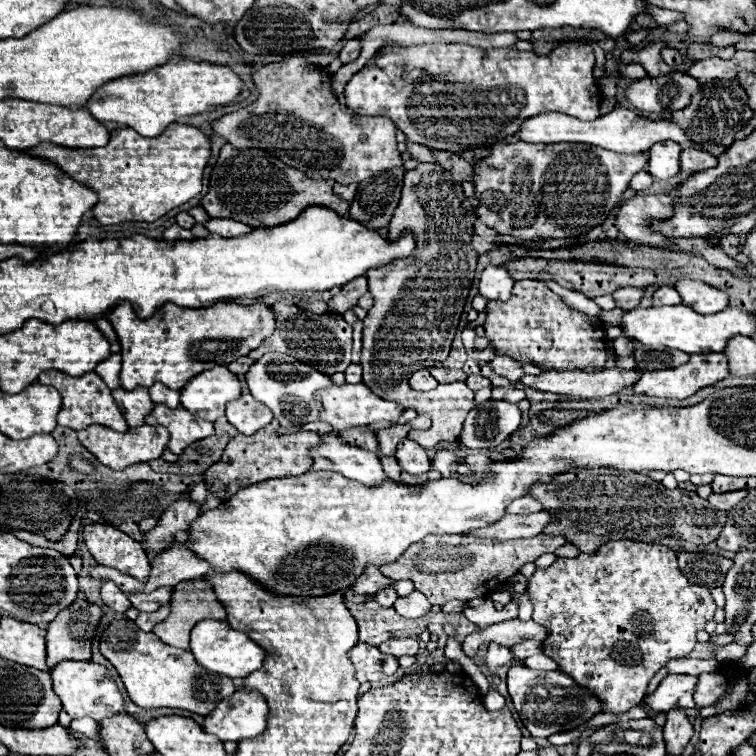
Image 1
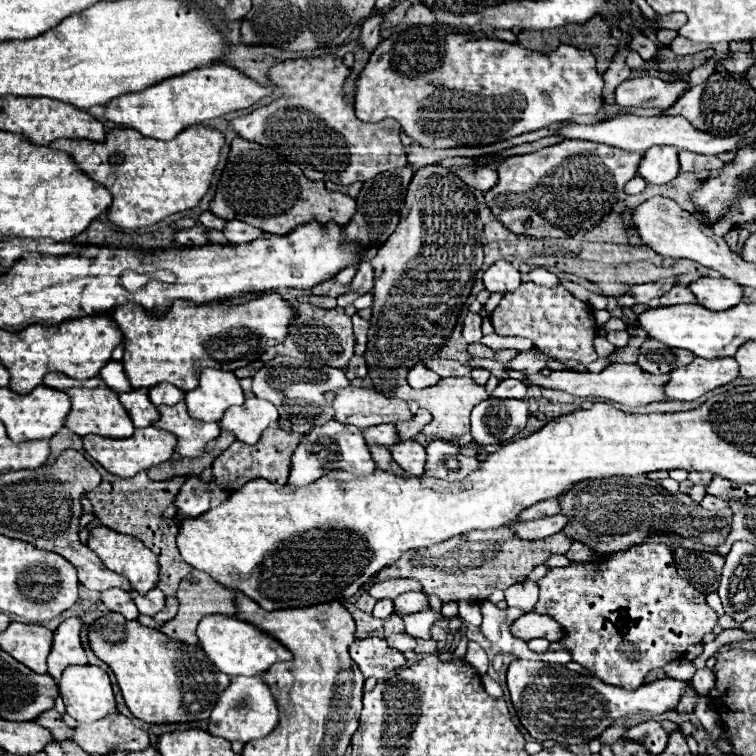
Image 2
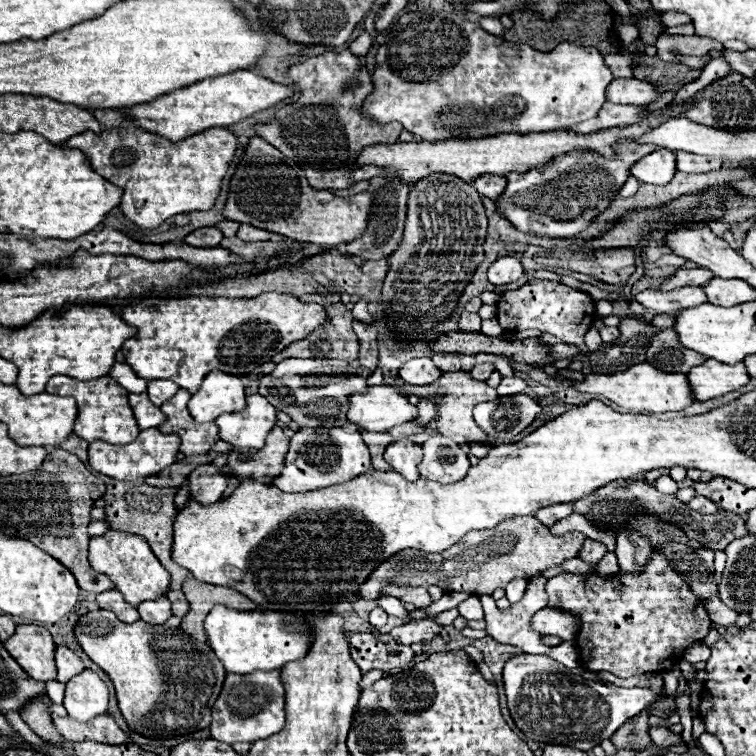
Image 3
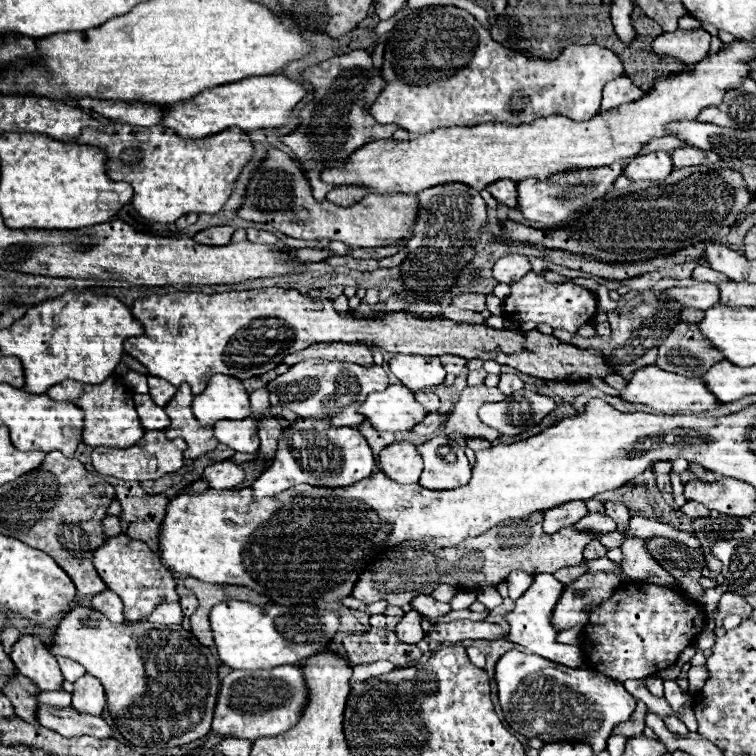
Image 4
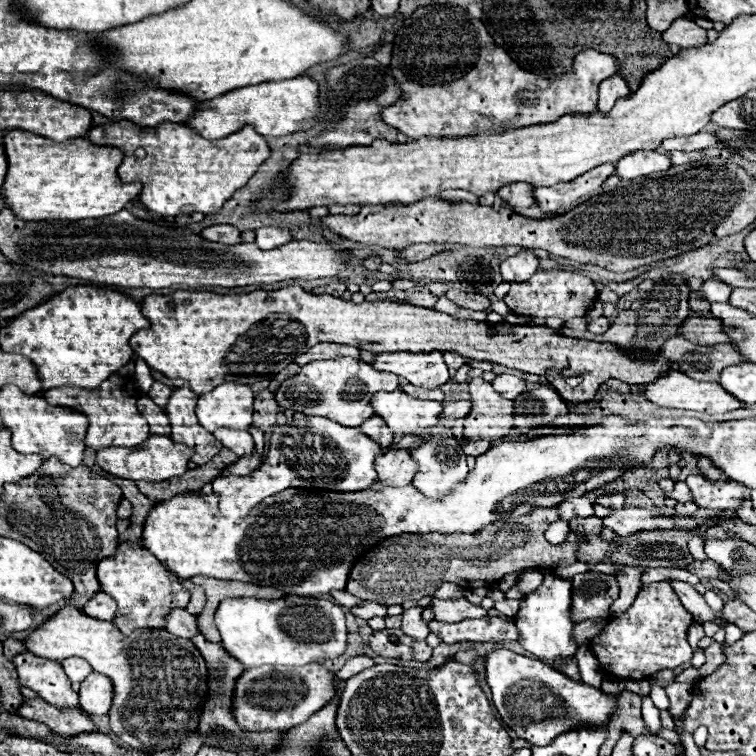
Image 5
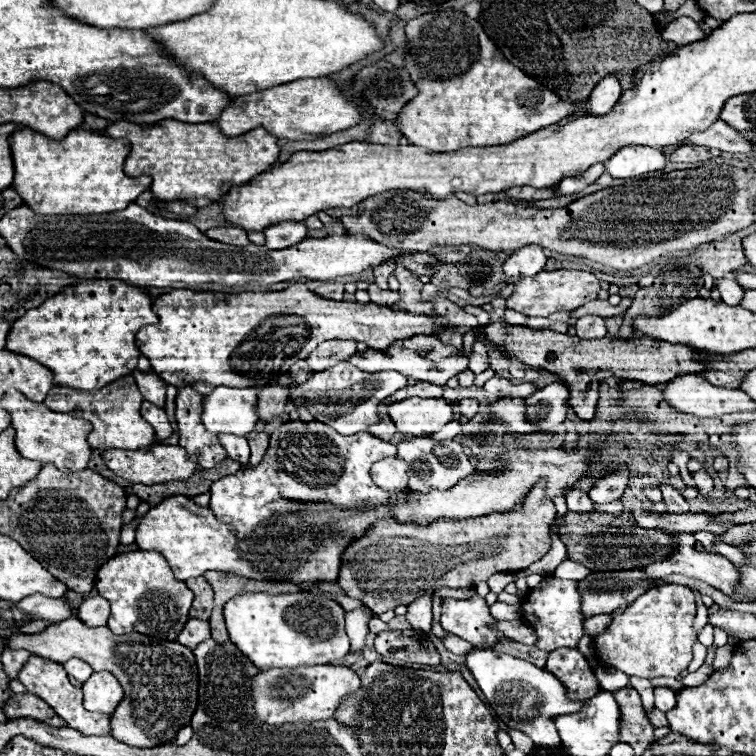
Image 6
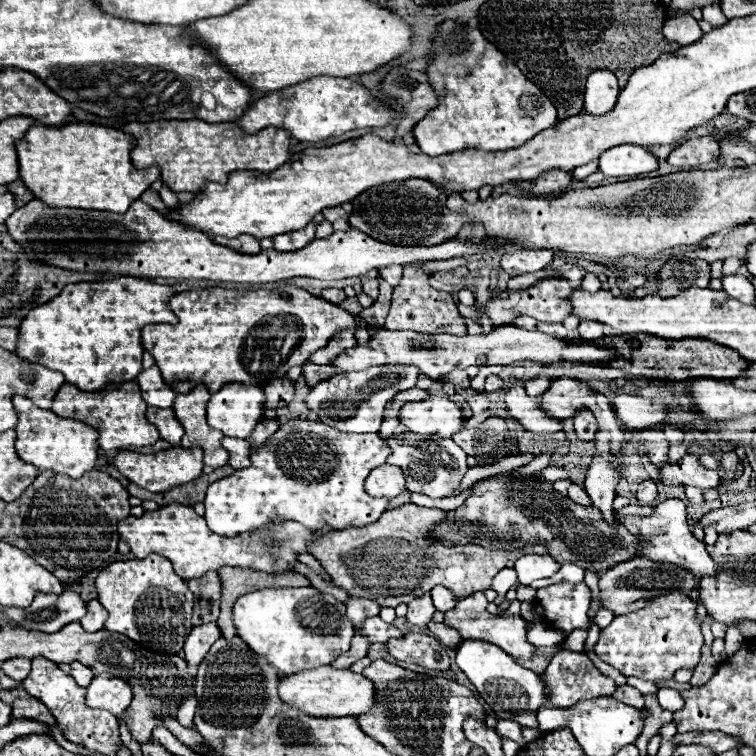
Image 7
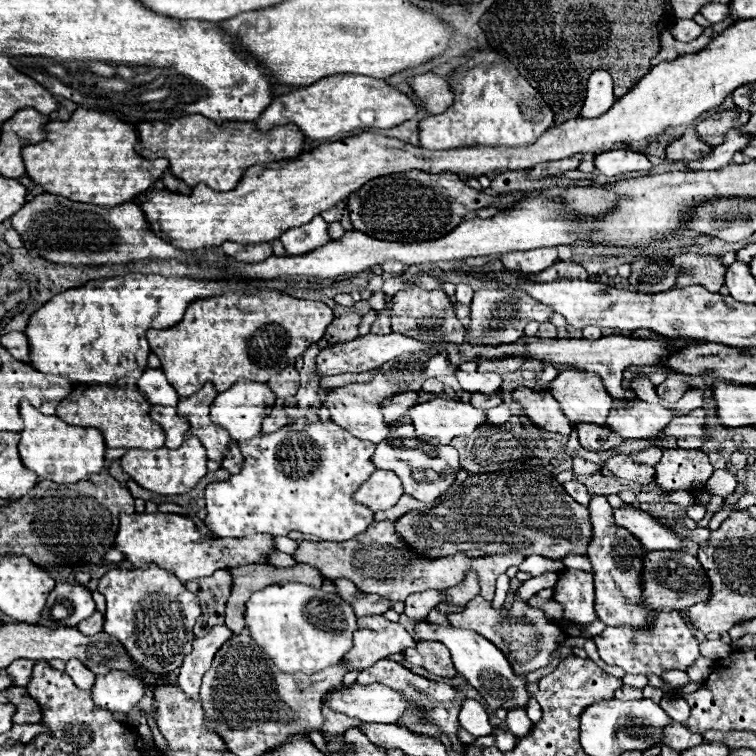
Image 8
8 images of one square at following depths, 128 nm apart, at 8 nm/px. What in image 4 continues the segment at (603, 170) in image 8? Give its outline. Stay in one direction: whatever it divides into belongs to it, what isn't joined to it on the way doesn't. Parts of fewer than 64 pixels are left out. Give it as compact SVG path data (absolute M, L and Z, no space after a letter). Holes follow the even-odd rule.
M650 152L644 156L632 158L630 164L624 168L624 176L628 176L630 180L664 182L672 170L674 166L668 152Z

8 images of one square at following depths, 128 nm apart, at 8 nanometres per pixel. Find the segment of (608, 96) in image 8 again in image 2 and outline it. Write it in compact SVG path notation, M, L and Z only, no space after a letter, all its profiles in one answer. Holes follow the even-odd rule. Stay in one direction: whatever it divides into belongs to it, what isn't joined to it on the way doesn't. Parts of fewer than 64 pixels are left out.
M656 76L626 80L616 88L616 104L668 110L686 92L686 82L664 82Z

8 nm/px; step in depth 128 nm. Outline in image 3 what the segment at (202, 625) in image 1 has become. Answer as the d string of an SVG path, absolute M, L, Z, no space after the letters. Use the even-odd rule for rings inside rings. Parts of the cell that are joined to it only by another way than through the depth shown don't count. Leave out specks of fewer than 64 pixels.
M214 606L210 610L210 614L204 620L204 630L208 636L208 644L210 648L216 652L216 658L224 664L226 672L230 674L250 674L256 670L278 670L288 662L300 660L306 656L306 650L310 648L310 634L306 630L304 624L300 624L302 618L298 614L292 612L270 612L270 610L232 610L226 606Z

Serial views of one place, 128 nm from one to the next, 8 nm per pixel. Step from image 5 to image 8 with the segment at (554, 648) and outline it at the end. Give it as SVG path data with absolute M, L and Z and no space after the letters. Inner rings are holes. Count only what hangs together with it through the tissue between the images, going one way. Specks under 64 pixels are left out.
M582 570L564 572L554 586L554 600L562 604L564 618L586 626L596 620L592 574Z

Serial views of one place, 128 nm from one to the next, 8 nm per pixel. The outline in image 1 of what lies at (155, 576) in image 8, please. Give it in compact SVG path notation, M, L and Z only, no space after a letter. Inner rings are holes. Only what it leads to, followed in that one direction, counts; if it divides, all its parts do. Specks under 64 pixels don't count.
M86 524L82 528L82 538L98 564L116 568L140 582L148 580L150 562L146 558L146 550L128 534L108 524Z

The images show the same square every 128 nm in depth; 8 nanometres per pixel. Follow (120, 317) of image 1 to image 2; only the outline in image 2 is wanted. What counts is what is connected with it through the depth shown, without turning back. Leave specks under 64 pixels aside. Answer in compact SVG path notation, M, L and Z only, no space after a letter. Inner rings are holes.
M266 294L246 304L218 302L218 304L196 306L192 302L174 302L170 312L164 318L152 318L142 306L134 302L126 302L124 306L118 306L114 310L114 320L124 334L122 364L130 386L136 390L136 388L152 388L160 382L168 382L184 392L198 386L198 376L204 368L236 370L258 360L260 354L264 354L268 348L280 344L286 338L288 326L290 326L288 322L292 320L292 316L294 316L294 310L288 306L286 300L280 298L280 294Z

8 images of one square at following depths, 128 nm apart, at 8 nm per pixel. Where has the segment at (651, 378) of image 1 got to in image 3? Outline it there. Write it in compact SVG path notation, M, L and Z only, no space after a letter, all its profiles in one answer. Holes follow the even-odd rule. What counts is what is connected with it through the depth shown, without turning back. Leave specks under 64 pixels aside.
M710 358L704 364L692 368L686 374L686 378L690 382L692 396L698 402L734 392L740 386L750 382L750 376L748 376L746 366L742 362L728 366L724 362L716 362L716 360L710 360Z

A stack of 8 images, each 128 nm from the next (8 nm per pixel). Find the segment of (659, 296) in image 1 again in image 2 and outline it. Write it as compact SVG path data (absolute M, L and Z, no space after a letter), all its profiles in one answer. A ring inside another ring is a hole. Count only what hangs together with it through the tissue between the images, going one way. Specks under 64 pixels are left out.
M674 286L660 298L660 306L676 306L676 304L694 304L696 298L686 286Z

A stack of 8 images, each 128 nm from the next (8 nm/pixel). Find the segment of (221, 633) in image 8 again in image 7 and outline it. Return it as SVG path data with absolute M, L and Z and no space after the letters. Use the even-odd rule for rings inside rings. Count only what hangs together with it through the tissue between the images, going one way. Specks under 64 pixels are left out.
M216 622L210 624L202 624L202 626L194 626L192 632L188 634L186 642L184 642L184 658L188 662L190 668L190 676L196 676L198 664L204 660L206 652L210 650L210 646L220 638L220 630L216 626ZM190 694L190 696L182 702L180 712L178 712L178 716L176 716L176 720L178 720L184 728L192 728L192 726L194 726L194 724L192 724L194 708L196 708L196 698L194 698L194 694Z

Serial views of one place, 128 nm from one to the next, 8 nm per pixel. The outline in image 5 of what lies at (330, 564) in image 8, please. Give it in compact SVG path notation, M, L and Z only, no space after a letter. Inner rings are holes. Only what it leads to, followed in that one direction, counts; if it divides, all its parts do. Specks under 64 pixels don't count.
M536 508L520 518L492 522L478 534L400 534L396 538L388 538L380 542L380 548L384 550L374 550L372 556L366 556L352 568L346 592L362 600L392 606L404 604L406 600L420 600L424 596L432 596L444 582L456 582L460 588L474 590L480 586L492 586L506 574L526 568L556 568L560 564L578 562L578 532L570 530L562 544L550 544L544 538L544 530L554 520L558 520L556 508Z

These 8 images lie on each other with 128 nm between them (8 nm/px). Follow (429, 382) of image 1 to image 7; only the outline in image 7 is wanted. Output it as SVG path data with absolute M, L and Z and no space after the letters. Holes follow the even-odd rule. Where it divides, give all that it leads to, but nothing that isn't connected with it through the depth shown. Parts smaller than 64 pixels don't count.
M502 326L490 332L488 336L450 336L450 334L422 334L412 330L380 330L370 336L366 346L356 346L340 354L332 366L340 368L342 372L348 370L366 370L380 364L402 364L402 366L416 366L420 374L440 382L448 372L456 368L468 366L486 366L486 364L514 364L518 360L534 360L542 364L550 362L574 362L574 364L594 364L594 362L608 362L616 358L610 350L598 348L594 344L568 344L566 340L552 338L538 330L520 330L516 326Z

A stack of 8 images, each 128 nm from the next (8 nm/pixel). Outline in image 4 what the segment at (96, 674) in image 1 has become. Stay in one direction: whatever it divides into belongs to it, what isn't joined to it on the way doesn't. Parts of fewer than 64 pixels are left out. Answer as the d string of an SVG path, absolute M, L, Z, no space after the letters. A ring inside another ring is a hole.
M84 674L74 682L72 690L72 708L80 714L100 716L106 706L106 694L98 678Z

